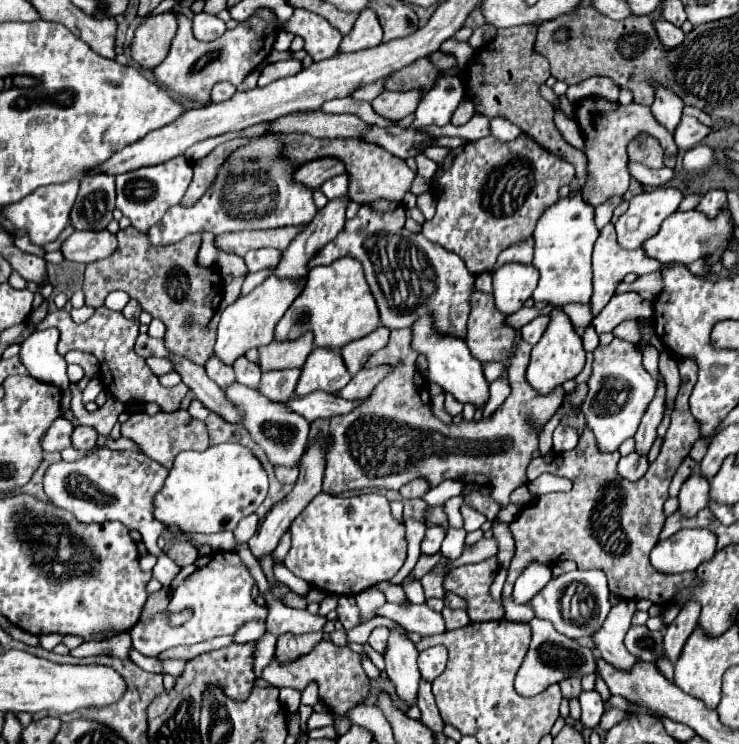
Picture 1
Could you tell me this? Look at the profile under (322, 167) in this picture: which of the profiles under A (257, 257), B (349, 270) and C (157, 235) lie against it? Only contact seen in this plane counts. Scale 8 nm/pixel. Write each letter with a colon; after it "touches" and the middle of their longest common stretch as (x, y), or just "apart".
A: apart
B: apart
C: touches (300, 183)

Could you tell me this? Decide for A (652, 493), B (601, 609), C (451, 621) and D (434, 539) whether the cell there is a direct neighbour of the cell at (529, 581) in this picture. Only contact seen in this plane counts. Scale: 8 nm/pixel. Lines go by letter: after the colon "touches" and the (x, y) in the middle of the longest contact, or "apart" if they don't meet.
A: touches (519, 576)
B: touches (540, 589)
C: apart
D: apart

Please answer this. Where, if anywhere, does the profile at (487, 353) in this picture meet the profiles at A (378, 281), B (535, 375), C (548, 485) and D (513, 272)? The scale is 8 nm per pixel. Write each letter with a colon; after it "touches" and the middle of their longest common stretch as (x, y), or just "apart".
A: touches (469, 312)
B: apart
C: apart
D: touches (496, 306)

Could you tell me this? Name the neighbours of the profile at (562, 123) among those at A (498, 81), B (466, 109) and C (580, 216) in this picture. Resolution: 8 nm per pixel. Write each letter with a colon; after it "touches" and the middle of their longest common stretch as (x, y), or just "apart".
A: touches (563, 138)
B: apart
C: apart

